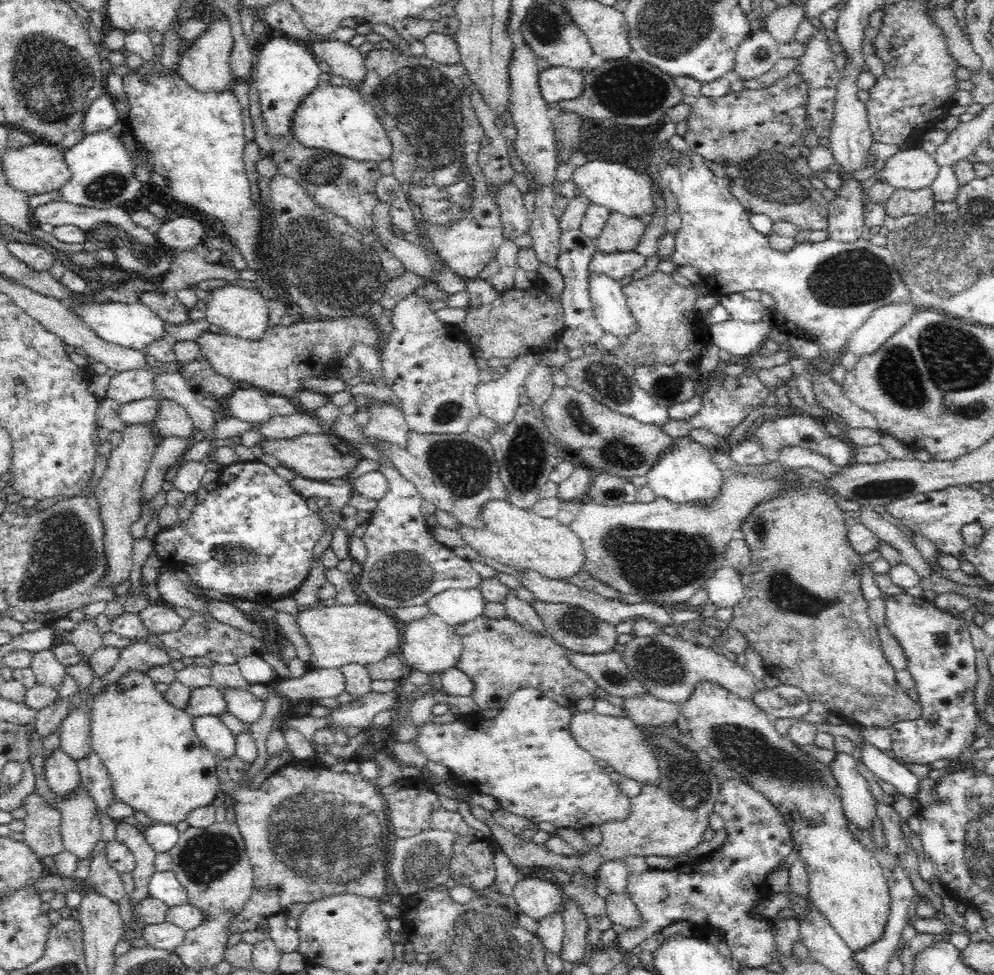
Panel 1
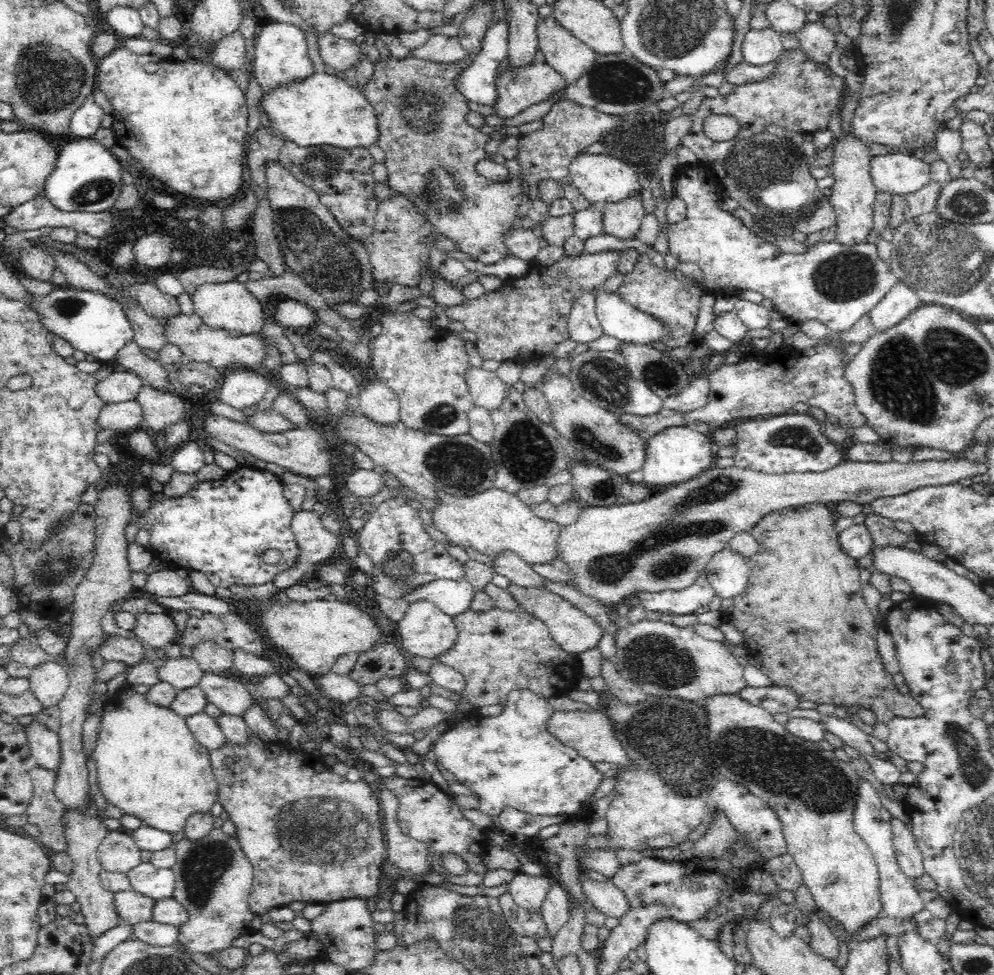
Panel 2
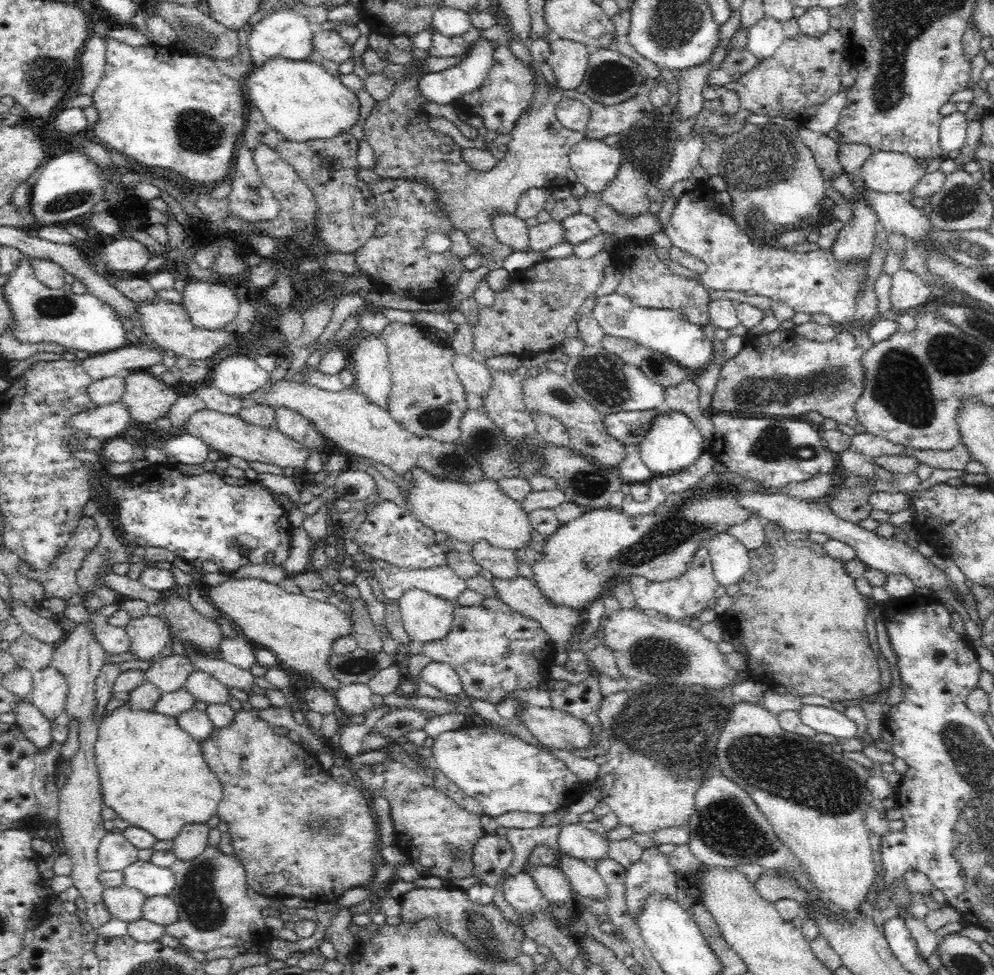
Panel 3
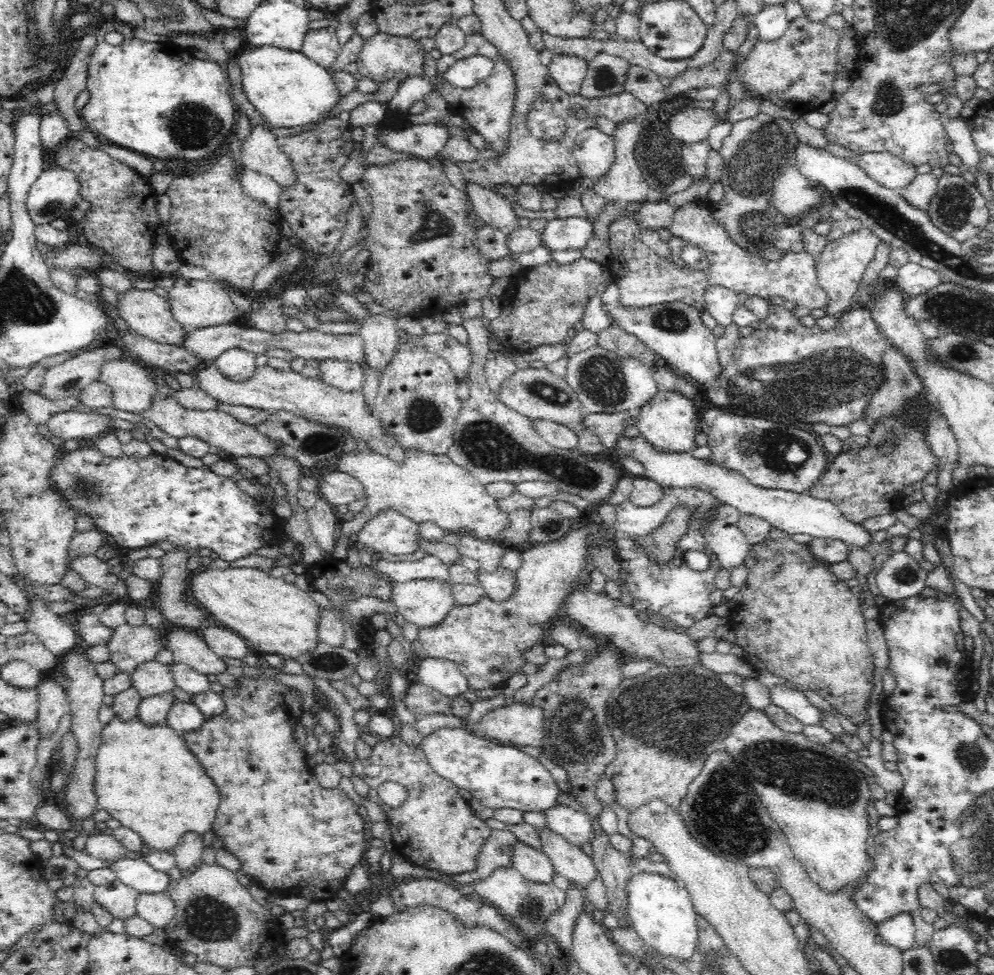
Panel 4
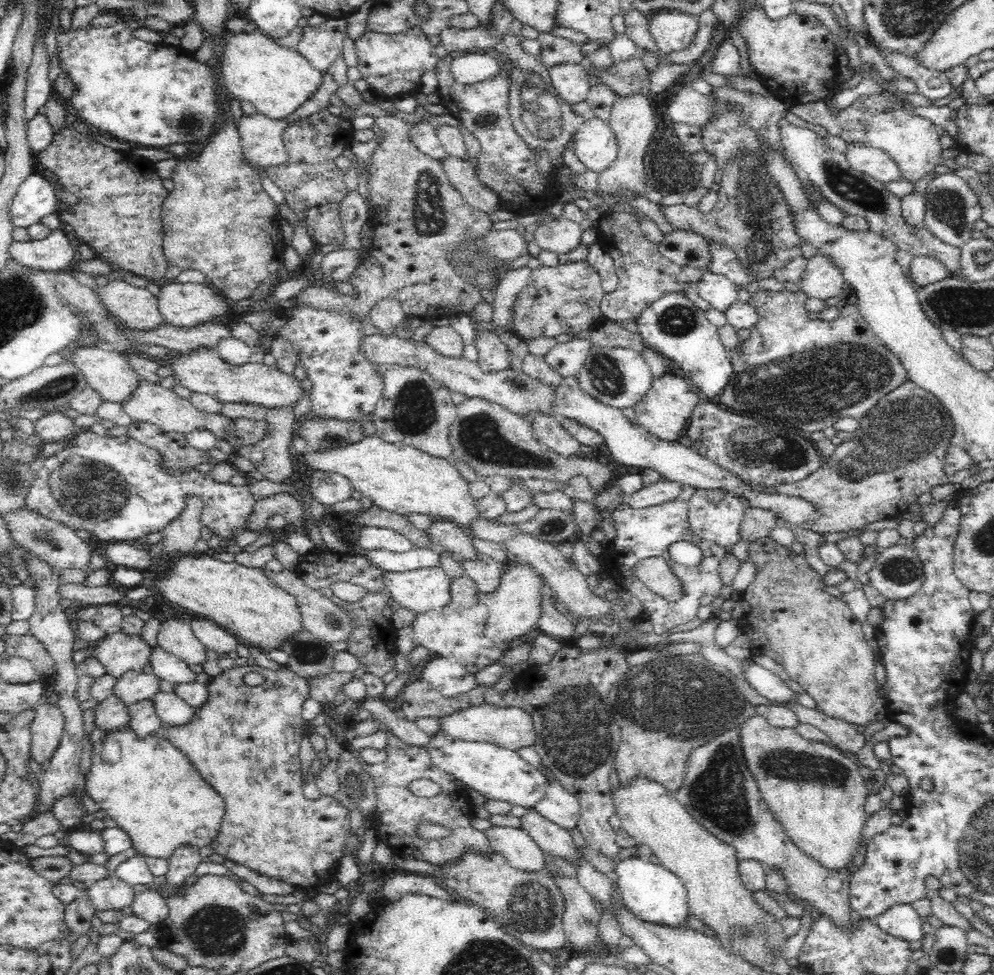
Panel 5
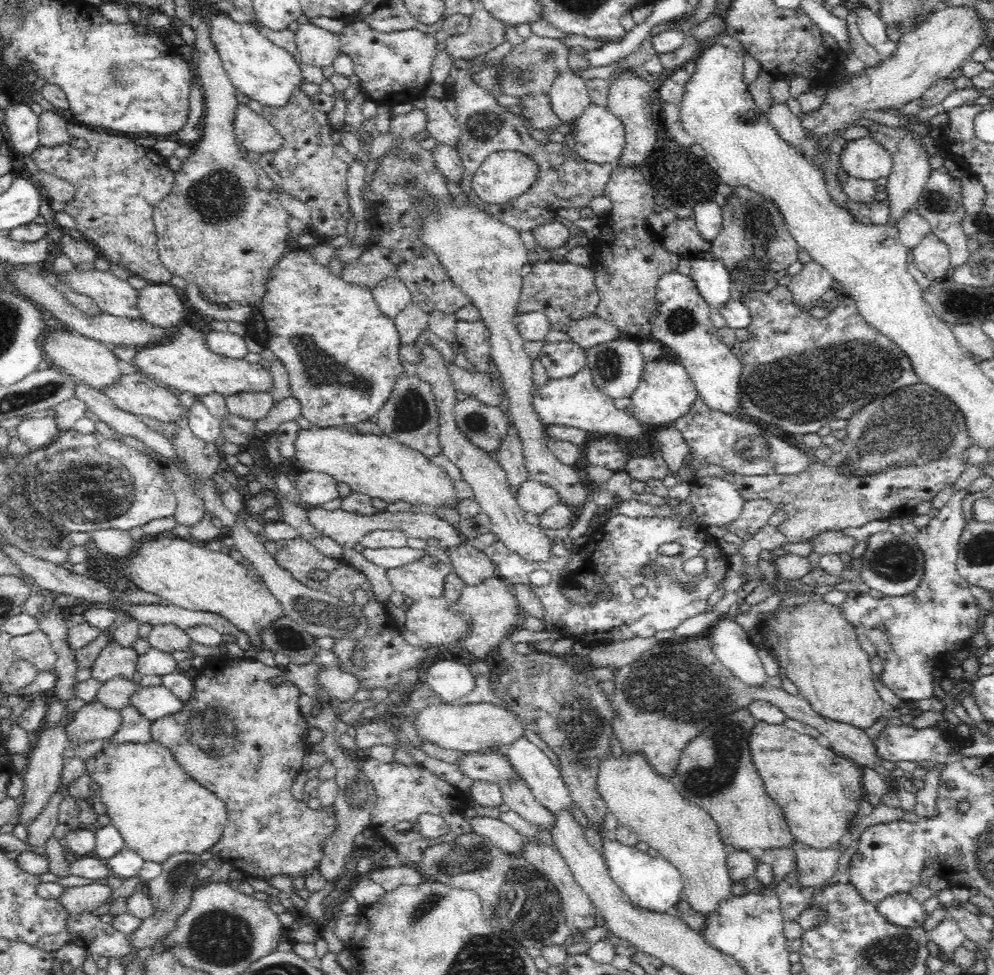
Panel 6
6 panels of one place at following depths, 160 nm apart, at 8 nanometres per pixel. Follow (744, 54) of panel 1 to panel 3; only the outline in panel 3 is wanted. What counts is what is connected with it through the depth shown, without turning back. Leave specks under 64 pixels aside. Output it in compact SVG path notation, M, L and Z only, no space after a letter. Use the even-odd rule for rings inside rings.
M765 15L748 31L746 47L760 60L772 56L786 39L782 23Z

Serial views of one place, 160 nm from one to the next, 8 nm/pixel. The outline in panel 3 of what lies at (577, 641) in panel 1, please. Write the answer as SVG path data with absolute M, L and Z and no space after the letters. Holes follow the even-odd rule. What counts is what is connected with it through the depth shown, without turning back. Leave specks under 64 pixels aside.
M518 575L510 577L509 579L494 577L491 581L497 597L504 604L507 604L524 617L540 622L540 625L542 625L545 632L550 636L550 639L553 640L553 645L555 646L554 665L564 666L569 660L568 644L576 640L578 632L580 632L586 624L589 624L586 610L550 604L539 591L533 579L528 579L524 576Z

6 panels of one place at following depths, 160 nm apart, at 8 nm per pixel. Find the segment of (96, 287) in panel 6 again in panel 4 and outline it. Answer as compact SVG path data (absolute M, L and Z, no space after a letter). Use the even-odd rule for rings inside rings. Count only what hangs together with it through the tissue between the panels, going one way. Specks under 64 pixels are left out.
M130 288L119 294L117 310L129 328L154 342L181 346L187 333L174 320L170 303L153 290Z

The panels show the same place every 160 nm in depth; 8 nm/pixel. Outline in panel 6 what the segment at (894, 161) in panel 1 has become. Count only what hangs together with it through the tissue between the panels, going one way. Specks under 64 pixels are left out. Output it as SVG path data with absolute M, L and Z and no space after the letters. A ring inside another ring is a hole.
M870 137L847 141L839 158L840 166L847 176L854 179L876 181L892 173L892 156Z

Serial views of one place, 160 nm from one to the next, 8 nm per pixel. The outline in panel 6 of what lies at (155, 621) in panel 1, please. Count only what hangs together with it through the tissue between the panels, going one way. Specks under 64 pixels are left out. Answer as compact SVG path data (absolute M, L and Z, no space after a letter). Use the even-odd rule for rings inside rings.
M112 642L102 650L98 659L92 664L91 676L101 684L105 684L115 676L132 680L139 656L133 647L124 648Z

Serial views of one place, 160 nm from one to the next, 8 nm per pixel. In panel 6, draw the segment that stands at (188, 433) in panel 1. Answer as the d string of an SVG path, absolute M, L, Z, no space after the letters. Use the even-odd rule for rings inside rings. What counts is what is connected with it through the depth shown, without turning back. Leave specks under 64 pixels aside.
M51 329L43 338L44 357L56 366L66 370L75 380L84 382L92 388L103 392L103 388L108 388L111 384L118 382L119 376L122 375L118 367L118 357L114 354L111 346L86 338L72 330Z

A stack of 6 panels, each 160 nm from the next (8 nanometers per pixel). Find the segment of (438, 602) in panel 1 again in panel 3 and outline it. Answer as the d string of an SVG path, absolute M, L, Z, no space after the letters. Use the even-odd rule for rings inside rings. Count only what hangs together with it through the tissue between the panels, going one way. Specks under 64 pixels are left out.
M374 559L371 567L376 575L374 585L383 600L397 600L403 592L418 588L458 606L456 599L467 587L465 580L444 564L430 568L398 568L382 559Z

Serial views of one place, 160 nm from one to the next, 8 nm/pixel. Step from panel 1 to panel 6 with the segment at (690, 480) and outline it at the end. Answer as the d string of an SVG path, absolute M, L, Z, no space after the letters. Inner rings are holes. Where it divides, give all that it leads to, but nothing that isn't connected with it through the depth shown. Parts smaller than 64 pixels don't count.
M664 358L648 359L645 362L640 382L632 393L630 412L644 426L655 429L672 425L690 410L698 397L697 388L682 364Z

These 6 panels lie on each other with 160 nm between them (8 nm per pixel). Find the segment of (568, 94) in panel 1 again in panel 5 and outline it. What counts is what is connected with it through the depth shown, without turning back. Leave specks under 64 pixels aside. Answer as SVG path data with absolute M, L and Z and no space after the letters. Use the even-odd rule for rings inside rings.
M499 47L472 48L471 52L488 54L499 62L496 76L481 80L474 84L456 82L451 71L451 60L455 55L448 54L439 58L432 75L436 77L436 90L441 96L441 104L448 109L449 114L463 123L464 128L474 134L482 150L474 158L478 183L488 186L488 191L500 199L504 210L519 215L537 212L543 207L552 206L557 202L557 195L565 189L566 182L560 181L555 173L546 178L538 170L535 154L514 129L513 120L509 113L509 87L513 75L513 63L509 62L506 54L502 56Z

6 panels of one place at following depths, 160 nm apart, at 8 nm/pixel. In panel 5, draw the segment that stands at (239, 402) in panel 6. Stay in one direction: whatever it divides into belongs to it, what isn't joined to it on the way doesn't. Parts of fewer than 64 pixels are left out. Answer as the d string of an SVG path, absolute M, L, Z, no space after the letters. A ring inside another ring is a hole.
M140 378L137 387L130 393L130 396L121 404L123 411L136 421L150 422L163 432L180 432L188 434L194 430L210 430L218 440L224 439L225 434L232 432L232 420L248 418L249 420L265 420L267 408L264 405L248 403L223 404L222 414L210 414L198 410L188 399L184 399L173 389L162 387L159 383L148 382Z

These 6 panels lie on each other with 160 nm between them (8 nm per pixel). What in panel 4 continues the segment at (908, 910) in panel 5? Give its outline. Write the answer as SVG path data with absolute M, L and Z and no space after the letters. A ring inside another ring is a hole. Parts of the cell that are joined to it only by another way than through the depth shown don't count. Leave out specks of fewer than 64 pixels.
M900 913L888 921L878 924L879 933L886 943L907 951L916 944L915 924L910 913Z

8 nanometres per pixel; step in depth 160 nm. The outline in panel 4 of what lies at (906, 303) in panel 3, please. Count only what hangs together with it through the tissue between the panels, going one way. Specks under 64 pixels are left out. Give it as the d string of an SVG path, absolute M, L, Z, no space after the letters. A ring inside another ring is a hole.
M908 261L904 266L897 269L898 274L894 280L896 286L905 299L916 298L942 283L941 274L935 270L922 267Z

